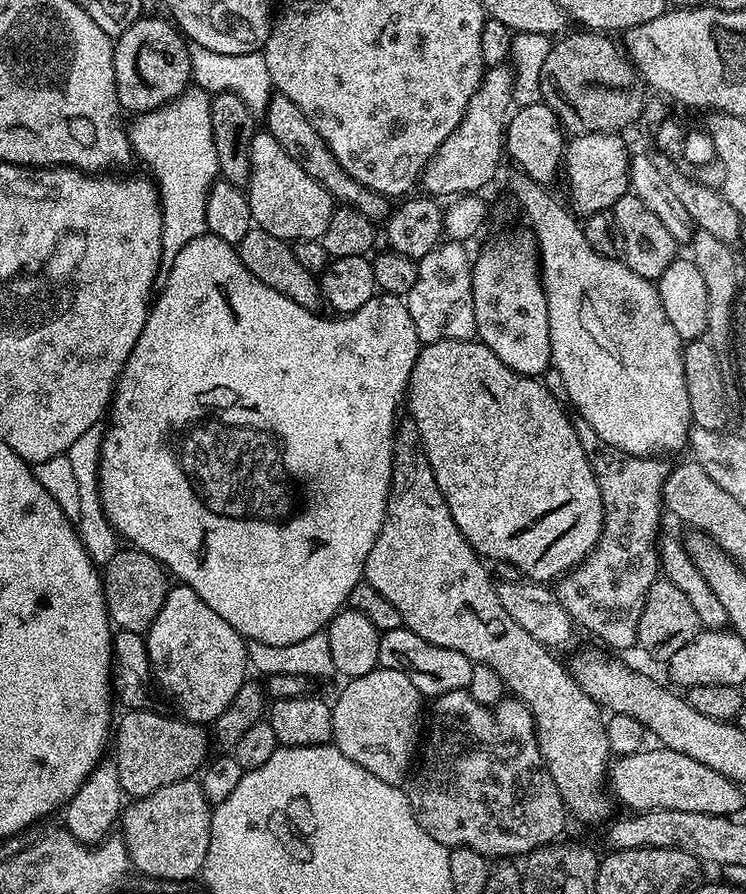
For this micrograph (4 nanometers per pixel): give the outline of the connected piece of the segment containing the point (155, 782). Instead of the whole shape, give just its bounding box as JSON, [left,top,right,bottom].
[114,708,210,798]

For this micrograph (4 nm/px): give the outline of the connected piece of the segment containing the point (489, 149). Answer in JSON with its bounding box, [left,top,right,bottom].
[419,66,515,198]

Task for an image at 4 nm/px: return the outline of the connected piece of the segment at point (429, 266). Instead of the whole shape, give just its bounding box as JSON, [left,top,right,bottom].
[406,242,476,345]

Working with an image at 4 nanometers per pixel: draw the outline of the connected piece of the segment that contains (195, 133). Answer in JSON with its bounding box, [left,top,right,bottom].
[127,86,219,288]

